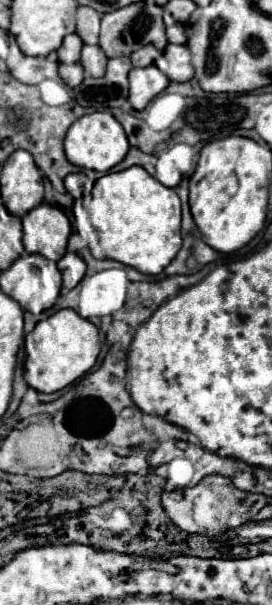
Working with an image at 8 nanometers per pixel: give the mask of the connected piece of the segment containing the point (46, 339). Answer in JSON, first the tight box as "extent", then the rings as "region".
{"extent":[25,308,101,392],"region":[[[65,308],[65,310],[55,312],[53,316],[41,320],[35,326],[35,330],[25,336],[25,352],[27,352],[25,382],[31,388],[35,388],[37,392],[57,392],[57,390],[69,386],[71,382],[75,382],[77,378],[81,378],[83,374],[87,374],[91,370],[91,366],[95,364],[95,360],[97,360],[97,356],[101,352],[101,342],[99,342],[99,332],[97,332],[95,324],[81,318],[75,310]]]}

